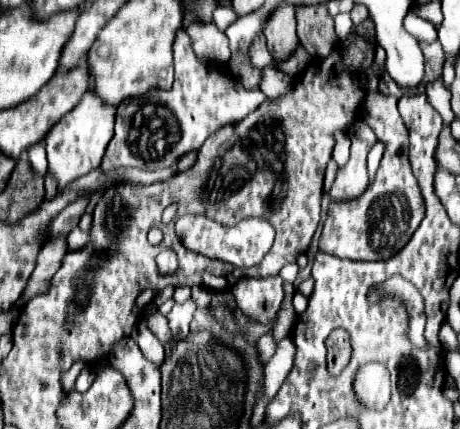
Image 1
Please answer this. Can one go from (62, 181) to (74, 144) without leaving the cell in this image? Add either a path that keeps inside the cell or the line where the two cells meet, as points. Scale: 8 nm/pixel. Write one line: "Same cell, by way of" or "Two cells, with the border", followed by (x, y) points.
Same cell, by way of (72, 163)

